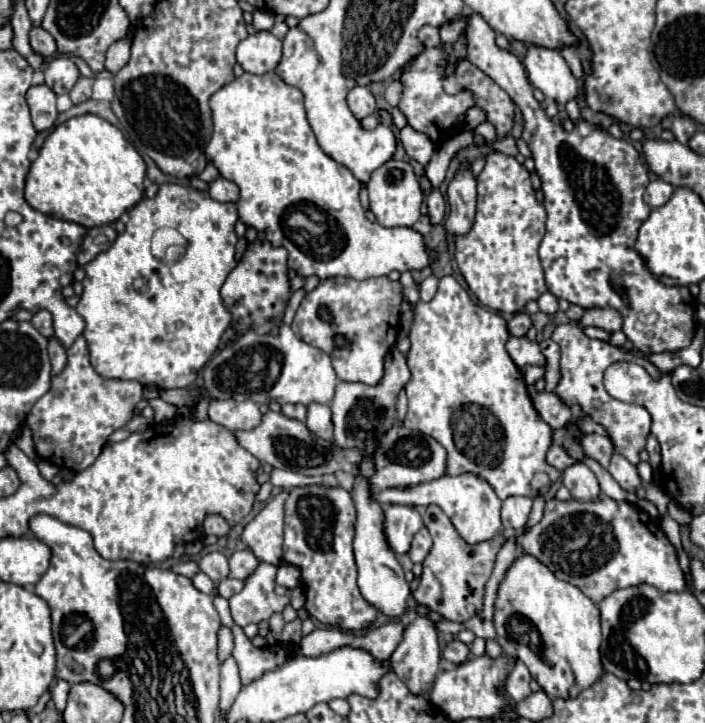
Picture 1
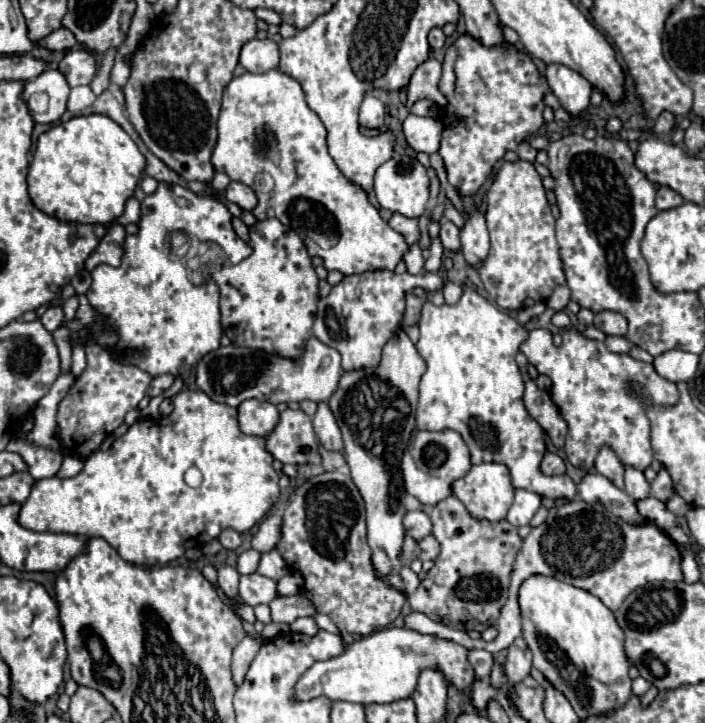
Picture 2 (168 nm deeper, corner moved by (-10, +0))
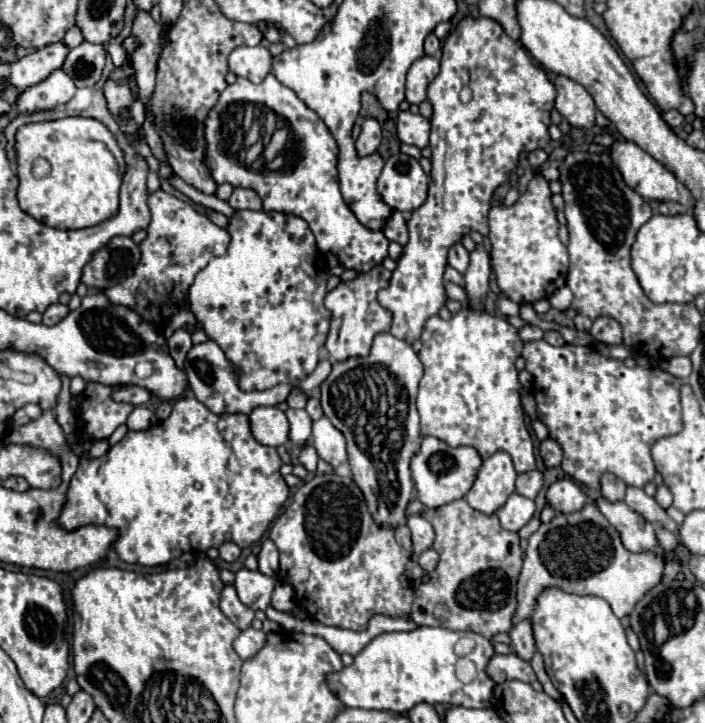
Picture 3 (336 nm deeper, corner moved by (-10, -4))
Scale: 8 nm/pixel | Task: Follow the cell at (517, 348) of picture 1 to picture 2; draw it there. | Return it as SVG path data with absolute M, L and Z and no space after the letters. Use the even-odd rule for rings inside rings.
M532 329L520 351L526 355L528 363L538 369L538 373L552 379L550 397L562 419L568 423L564 451L574 467L590 471L600 447L604 445L616 453L622 465L630 465L640 471L650 467L652 447L646 401L660 407L676 405L676 401L680 401L676 383L662 379L652 363L636 361L630 355L610 353L602 341L586 339L576 329L562 333L560 347L552 343L552 333L548 329ZM630 383L642 391L628 393Z

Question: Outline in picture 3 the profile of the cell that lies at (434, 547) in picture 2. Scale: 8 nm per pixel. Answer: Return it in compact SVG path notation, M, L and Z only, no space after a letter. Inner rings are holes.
M426 549L418 555L418 563L424 571L432 571L438 565L438 553L434 549Z

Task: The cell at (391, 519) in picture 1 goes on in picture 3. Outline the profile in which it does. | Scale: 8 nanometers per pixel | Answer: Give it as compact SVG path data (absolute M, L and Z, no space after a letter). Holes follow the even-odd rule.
M418 513L408 515L408 523L410 533L412 533L412 545L414 545L414 555L420 555L424 549L432 547L434 541L434 527Z

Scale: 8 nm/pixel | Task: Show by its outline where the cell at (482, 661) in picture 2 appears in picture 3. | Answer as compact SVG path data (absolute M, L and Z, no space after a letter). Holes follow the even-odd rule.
M514 653L494 655L486 665L486 673L494 683L504 683L504 681L510 681L510 679L532 683L536 679L530 663L520 661L520 657L516 657Z

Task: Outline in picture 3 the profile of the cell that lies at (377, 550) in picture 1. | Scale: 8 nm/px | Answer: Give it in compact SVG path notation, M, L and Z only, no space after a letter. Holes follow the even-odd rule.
M380 333L368 357L336 363L320 387L324 415L346 437L352 477L364 493L376 525L398 529L406 519L414 489L410 457L420 447L422 437L416 411L416 393L422 375L424 367L412 345L390 333Z

